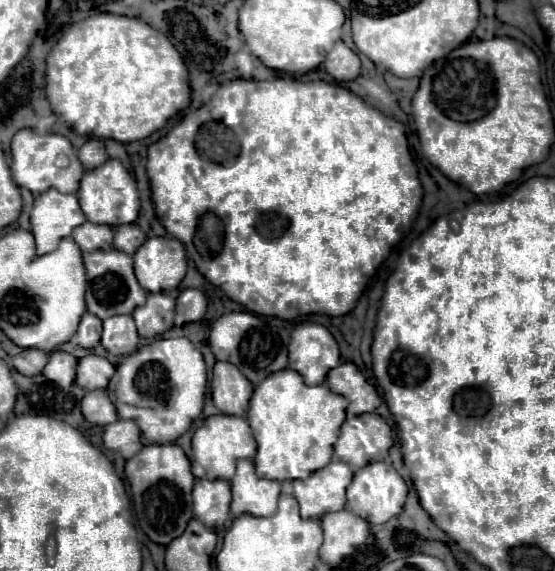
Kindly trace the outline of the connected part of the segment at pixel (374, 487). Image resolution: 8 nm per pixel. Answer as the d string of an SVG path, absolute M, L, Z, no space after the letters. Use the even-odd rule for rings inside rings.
M372 462L370 466L364 466L362 470L354 472L354 480L346 490L346 496L348 496L346 508L350 512L366 518L366 522L370 522L370 524L384 524L392 516L398 516L402 512L406 494L408 494L406 482L396 474L392 464L388 464L388 462Z

